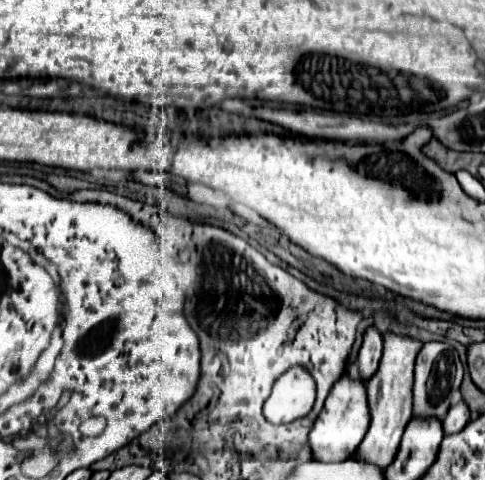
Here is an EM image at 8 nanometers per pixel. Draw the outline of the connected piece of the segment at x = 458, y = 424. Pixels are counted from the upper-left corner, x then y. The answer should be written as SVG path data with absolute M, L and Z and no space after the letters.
M465 400L457 402L451 406L451 410L447 412L447 416L443 418L443 430L445 434L457 434L465 428L465 424L469 422L469 408L465 404Z

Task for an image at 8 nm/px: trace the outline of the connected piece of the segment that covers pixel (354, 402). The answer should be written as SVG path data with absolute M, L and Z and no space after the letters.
M343 372L343 376L333 384L331 394L327 396L325 406L309 434L309 442L315 458L323 462L339 462L343 458L349 458L359 448L359 442L367 434L369 422L371 416L367 404L367 384L361 378L353 380L349 378L347 372Z

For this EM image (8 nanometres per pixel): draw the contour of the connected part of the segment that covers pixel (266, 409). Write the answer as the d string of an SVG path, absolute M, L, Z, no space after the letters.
M303 366L283 372L263 406L263 414L271 424L287 424L311 412L315 402L315 380Z

